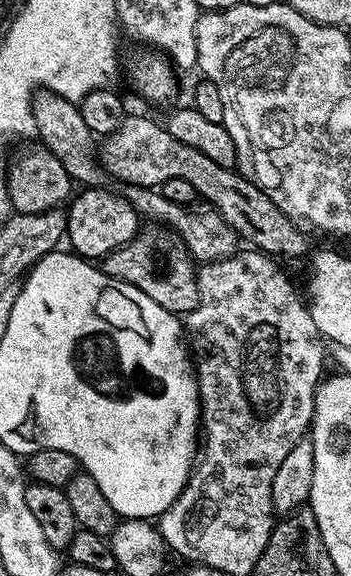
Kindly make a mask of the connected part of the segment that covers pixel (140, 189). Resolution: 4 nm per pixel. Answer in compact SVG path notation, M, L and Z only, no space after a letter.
M131 185L124 190L124 197L131 203L131 207L146 222L156 223L161 227L168 227L181 236L181 241L189 248L189 254L194 262L222 261L223 258L238 252L239 238L233 228L228 225L211 205L194 203L192 205L176 205L163 199L160 191L145 189L142 185Z

